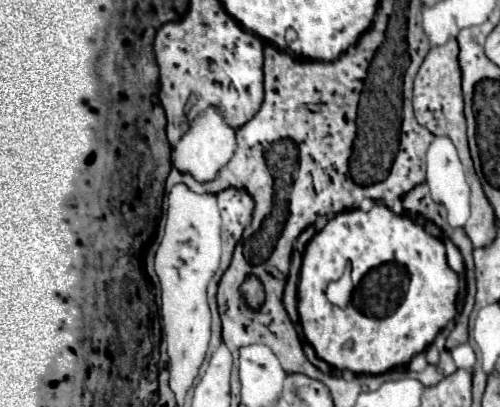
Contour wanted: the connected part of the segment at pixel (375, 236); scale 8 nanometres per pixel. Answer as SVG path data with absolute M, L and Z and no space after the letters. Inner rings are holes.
M376 204L370 212L348 210L336 214L308 242L302 256L300 282L298 282L298 314L304 338L314 348L318 358L322 358L340 372L350 370L354 374L384 374L392 368L406 366L414 354L424 352L432 344L436 334L456 316L456 294L458 294L458 276L454 270L450 270L446 262L444 244L434 236L426 234L424 228L418 226L410 216L396 216L384 204ZM346 262L352 264L352 274L356 276L356 282L354 282L352 302L342 310L338 306L334 308L328 302L324 290L332 280L338 280L342 276ZM362 278L366 290L362 290L362 286L358 288ZM392 298L396 302L396 310L390 310ZM366 300L368 304L372 304L372 316L362 314L366 312Z

